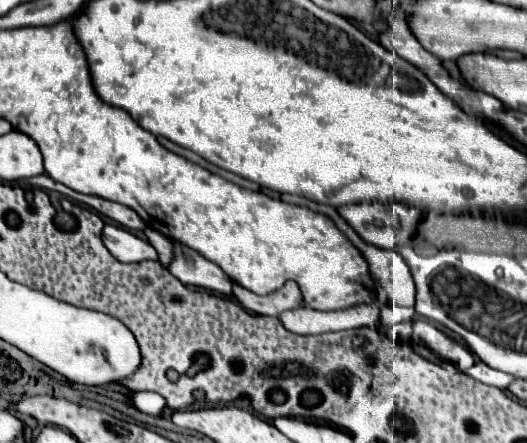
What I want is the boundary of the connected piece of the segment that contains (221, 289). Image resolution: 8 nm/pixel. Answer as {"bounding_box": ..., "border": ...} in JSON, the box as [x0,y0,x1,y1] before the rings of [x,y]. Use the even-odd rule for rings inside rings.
{"bounding_box":[169,244,231,296],"border":[[[177,244],[177,256],[171,262],[169,270],[185,286],[199,286],[209,292],[231,296],[229,276],[225,276],[225,272],[221,272],[221,268],[213,266],[203,256],[189,252],[189,248],[181,248],[181,244]]]}

